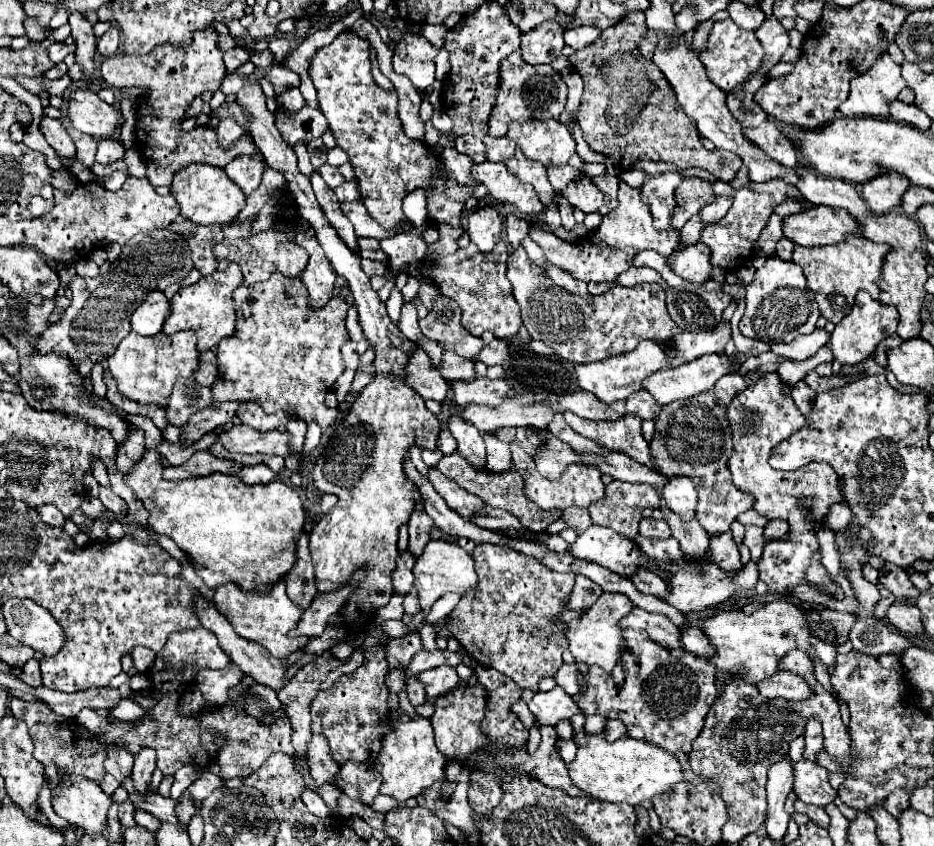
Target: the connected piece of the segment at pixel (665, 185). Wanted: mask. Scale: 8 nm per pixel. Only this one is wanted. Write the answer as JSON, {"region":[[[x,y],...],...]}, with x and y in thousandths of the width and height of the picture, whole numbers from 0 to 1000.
{"region":[[[715,203],[704,210],[694,210],[692,215],[687,215],[687,220],[685,220],[687,236],[698,248],[700,270],[704,270],[704,272],[717,270],[717,255],[719,255],[719,248],[724,246],[722,225],[730,213],[732,213],[732,208],[728,203]]]}

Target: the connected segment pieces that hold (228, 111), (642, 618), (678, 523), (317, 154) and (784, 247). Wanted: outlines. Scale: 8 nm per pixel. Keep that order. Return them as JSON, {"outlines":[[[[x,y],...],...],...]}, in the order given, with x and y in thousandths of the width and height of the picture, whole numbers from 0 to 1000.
{"outlines":[[[[251,121],[251,123],[238,123],[236,130],[231,130],[231,132],[227,132],[227,135],[236,137],[236,139],[244,139],[244,137],[248,137],[248,139],[253,139],[253,144],[257,144],[257,149],[263,149],[263,144],[266,144],[266,139],[261,137],[259,128],[257,128],[253,121]]],[[[679,716],[679,721],[675,721],[675,726],[670,730],[666,730],[664,740],[677,742],[683,747],[692,747],[696,757],[704,759],[711,766],[728,766],[726,740],[722,740],[722,735],[707,723],[692,723],[692,721]]],[[[702,577],[702,582],[707,586],[707,598],[704,600],[709,603],[711,615],[715,617],[715,622],[719,624],[719,634],[728,641],[730,652],[737,660],[745,660],[749,664],[758,652],[758,641],[760,641],[758,629],[747,619],[745,612],[743,612],[743,617],[730,617],[730,612],[717,608],[717,603],[713,603],[713,591],[709,589],[704,577]]],[[[336,163],[334,168],[330,168],[330,182],[334,187],[336,199],[343,199],[345,194],[349,194],[349,180],[351,180],[351,175],[347,173],[347,168],[343,163]]],[[[837,281],[837,284],[833,286],[833,291],[831,291],[831,303],[844,310],[844,307],[848,305],[848,296],[850,296],[850,293],[852,293],[850,286],[844,286],[844,281]]]]}

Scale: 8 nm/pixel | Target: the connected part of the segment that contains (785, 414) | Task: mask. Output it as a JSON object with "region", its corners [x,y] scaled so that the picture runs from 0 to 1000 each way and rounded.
{"region":[[[818,442],[809,454],[801,456],[797,463],[790,466],[779,480],[779,499],[786,513],[786,534],[779,546],[784,558],[784,567],[788,577],[801,582],[809,589],[807,603],[822,610],[822,612],[837,612],[844,615],[846,629],[844,641],[822,641],[818,648],[816,662],[812,664],[814,686],[822,690],[824,702],[846,704],[846,695],[854,690],[863,690],[861,676],[867,667],[869,655],[876,650],[876,638],[872,626],[880,619],[882,610],[887,608],[889,596],[901,593],[901,584],[897,579],[897,563],[889,548],[867,546],[850,558],[835,558],[822,548],[824,532],[842,520],[846,513],[854,511],[863,494],[852,482],[846,468],[835,466],[837,447],[829,442]]]}

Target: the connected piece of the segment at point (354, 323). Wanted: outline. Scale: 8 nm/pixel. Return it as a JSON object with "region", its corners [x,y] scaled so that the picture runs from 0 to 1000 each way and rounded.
{"region":[[[377,359],[373,366],[373,374],[370,376],[370,388],[373,395],[378,403],[391,402],[388,388],[384,384],[384,374],[382,362]]]}

